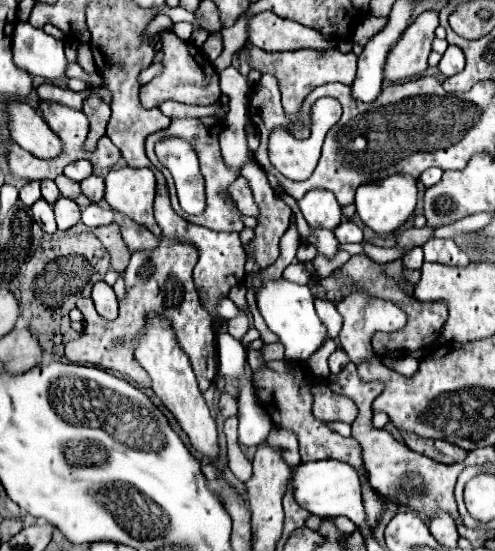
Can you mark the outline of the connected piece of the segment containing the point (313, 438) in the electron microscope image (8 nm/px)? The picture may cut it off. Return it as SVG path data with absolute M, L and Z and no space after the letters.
M288 362L290 370L288 372L276 372L276 370L270 370L268 366L262 366L260 370L256 370L252 374L252 382L254 382L254 388L256 388L256 394L258 394L258 400L260 404L264 406L264 410L268 412L268 416L272 418L272 422L280 428L288 428L292 432L298 434L298 440L300 440L300 456L302 456L302 462L314 462L314 460L324 460L324 458L334 458L334 460L342 460L342 462L348 462L352 464L360 476L362 476L362 496L364 496L364 508L366 508L366 514L368 514L368 524L370 528L376 526L380 514L384 512L384 502L378 498L378 494L370 488L368 480L366 480L366 472L364 472L364 462L362 462L362 450L360 450L360 444L352 438L344 438L340 436L338 432L334 432L328 422L322 422L318 420L314 414L312 414L312 402L314 402L314 396L312 396L312 378L314 374L310 372L308 364L306 362Z

